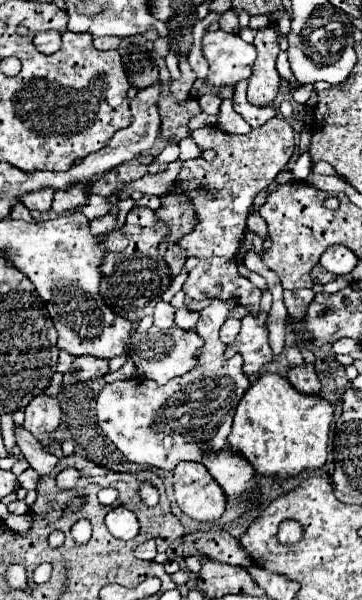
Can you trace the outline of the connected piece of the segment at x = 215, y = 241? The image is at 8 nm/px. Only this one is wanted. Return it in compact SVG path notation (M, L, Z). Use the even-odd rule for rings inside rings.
M272 118L262 128L252 130L246 136L234 136L222 132L218 126L206 126L192 132L194 142L208 150L216 150L218 156L214 162L206 162L204 158L182 162L182 172L178 176L178 184L190 192L190 200L194 200L194 208L198 208L198 222L194 232L184 236L178 246L186 250L186 256L210 258L210 256L234 256L238 252L238 244L246 230L246 218L252 210L252 202L256 194L276 178L276 174L290 162L296 142L294 130L290 122L282 118Z

